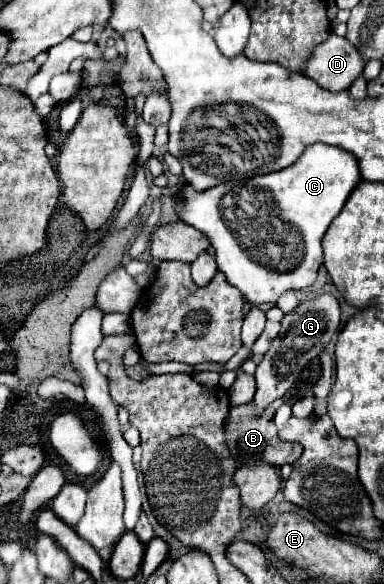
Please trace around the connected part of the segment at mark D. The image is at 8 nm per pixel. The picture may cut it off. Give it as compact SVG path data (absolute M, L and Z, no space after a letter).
M331 33L331 37L327 41L319 43L311 51L311 57L305 63L303 73L307 77L311 77L317 85L321 85L329 91L343 91L343 89L349 89L351 83L363 73L363 67L365 67L365 61L359 57L359 51L345 37L339 37L339 35Z

